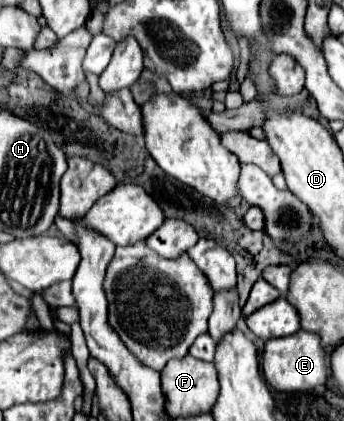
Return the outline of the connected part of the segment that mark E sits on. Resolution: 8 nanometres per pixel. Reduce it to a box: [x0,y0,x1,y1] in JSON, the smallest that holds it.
[263,331,327,391]

